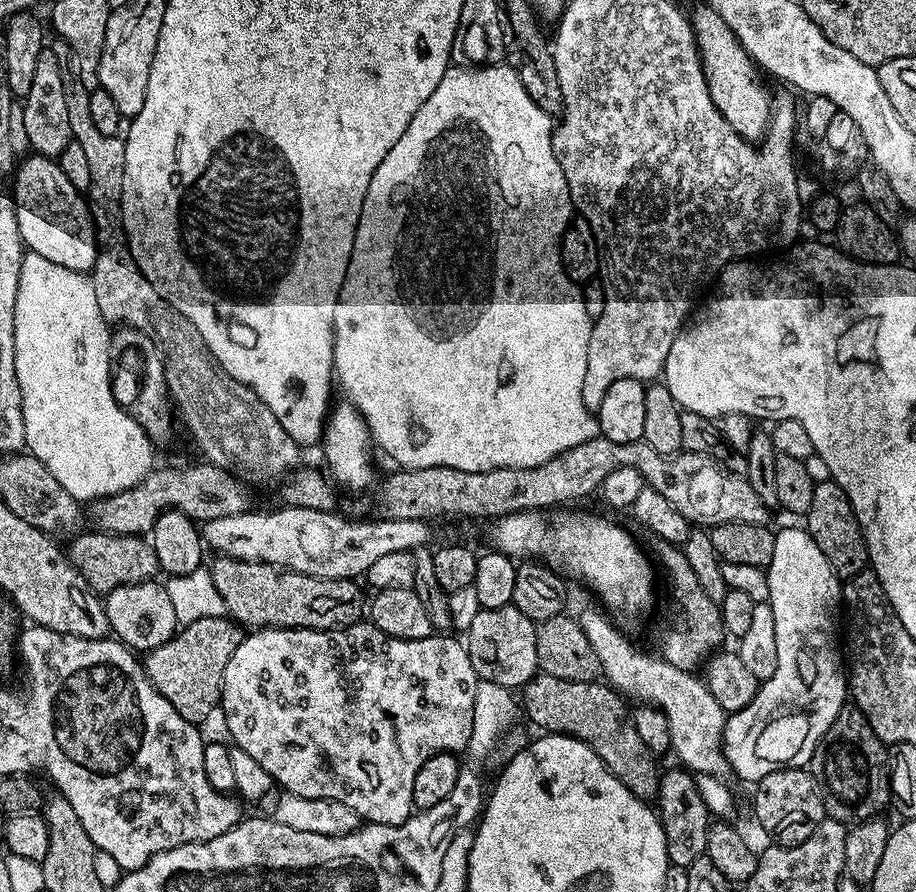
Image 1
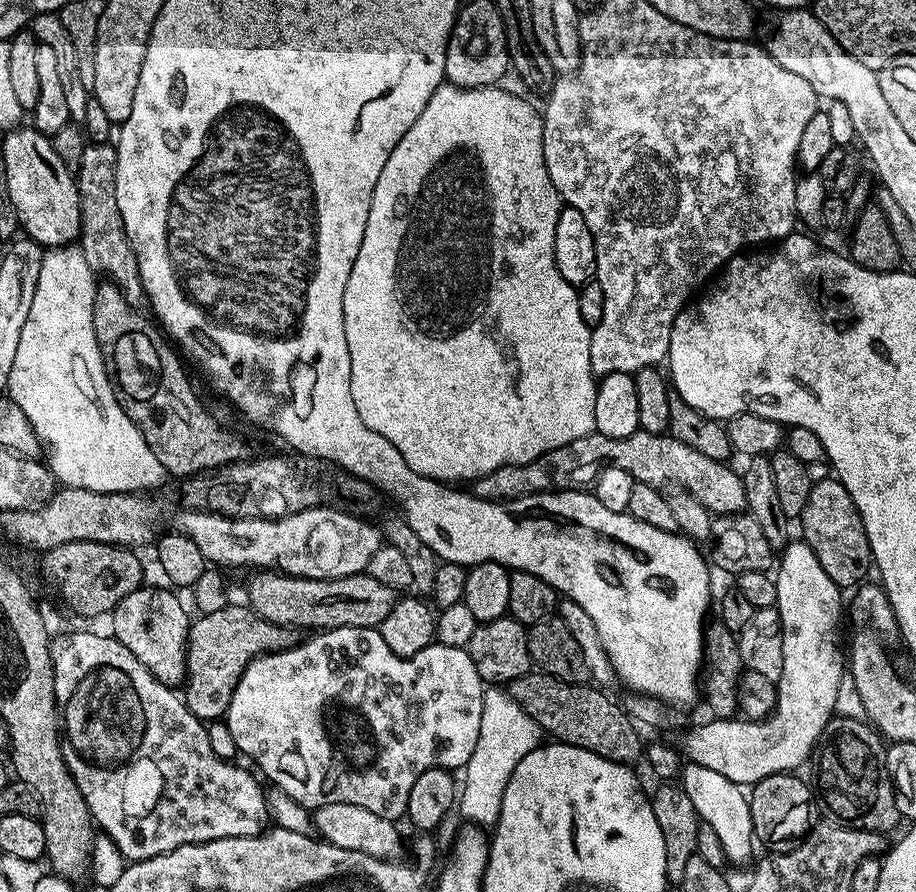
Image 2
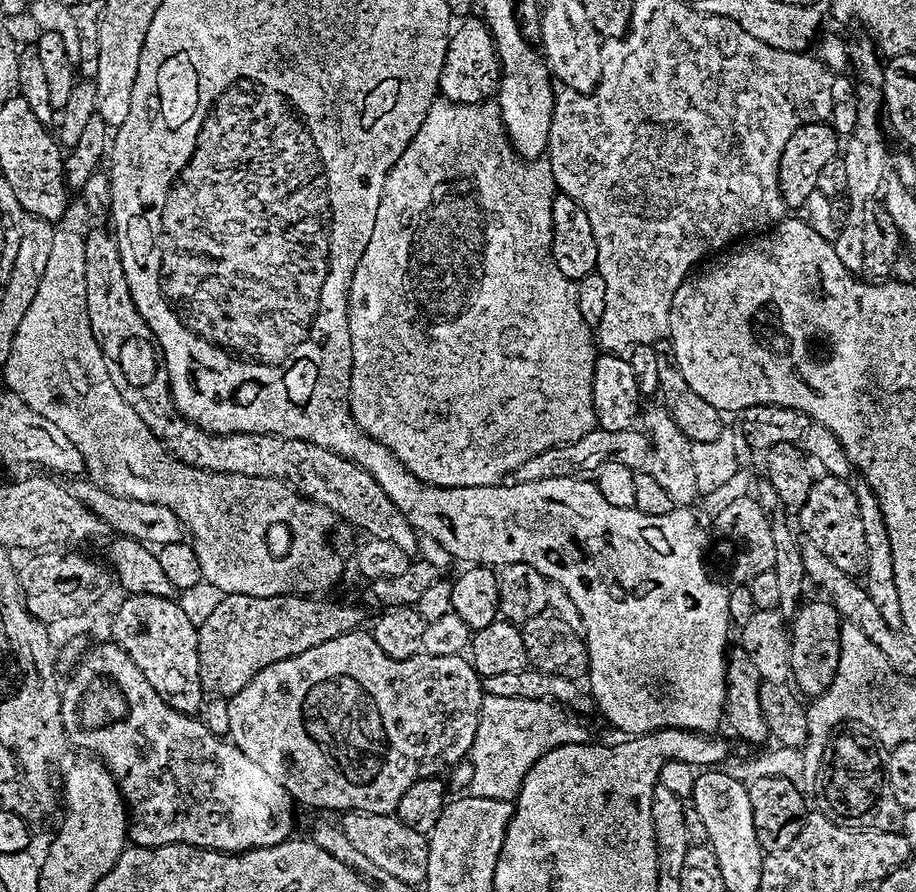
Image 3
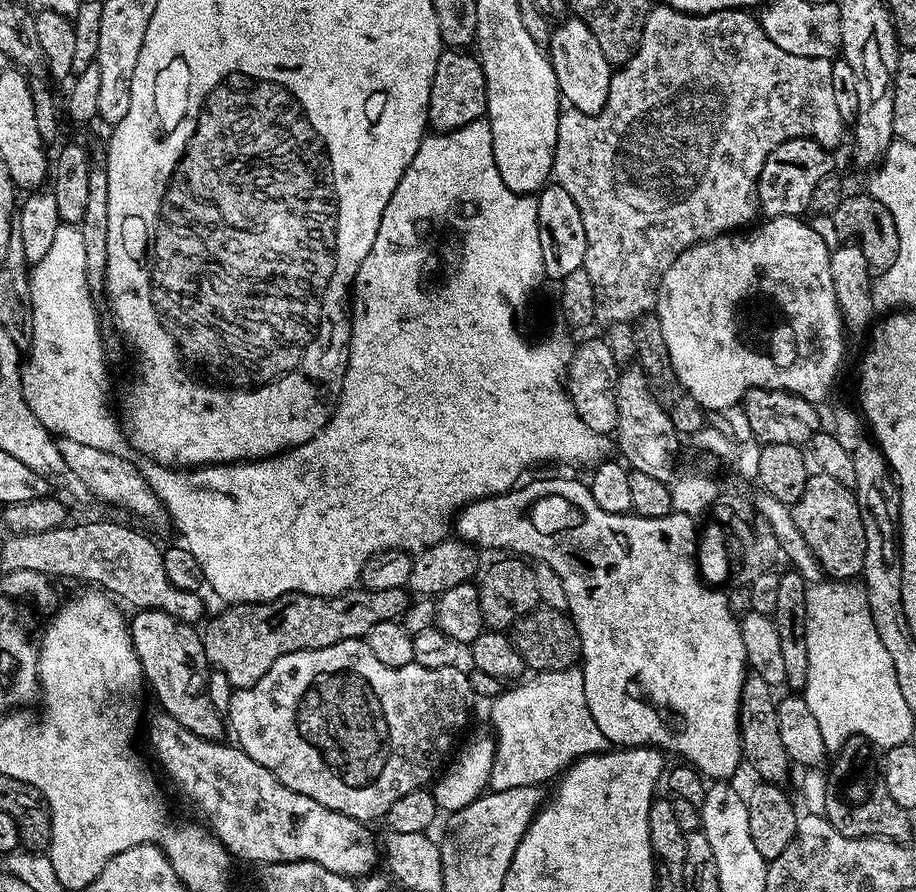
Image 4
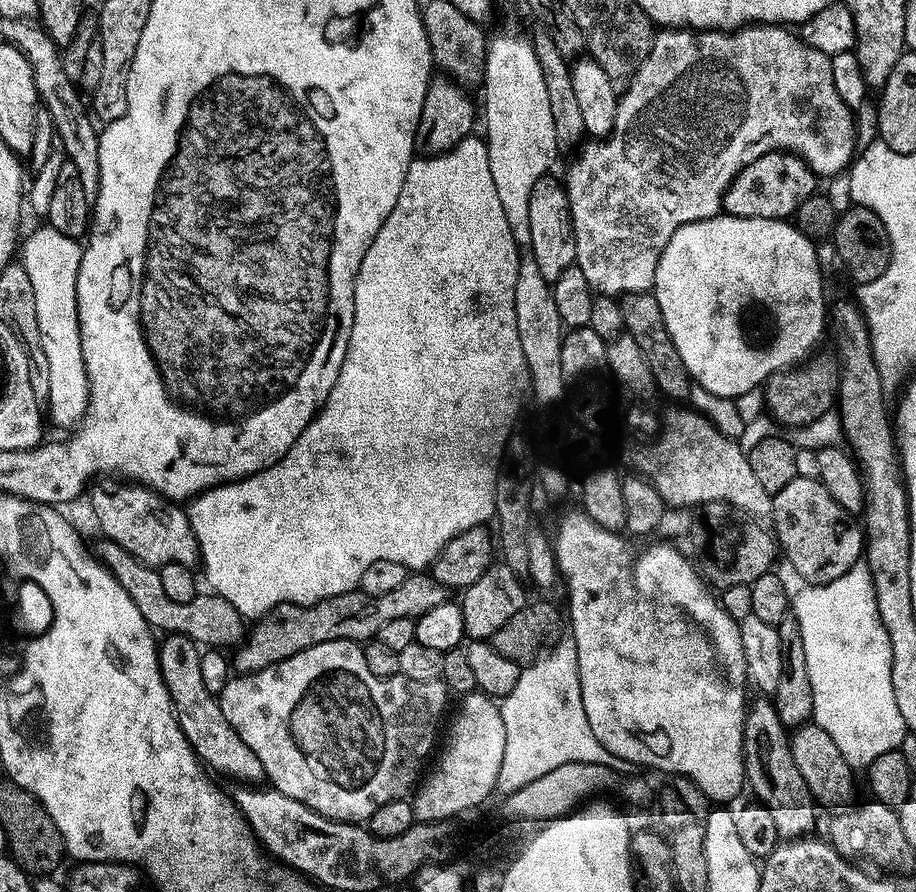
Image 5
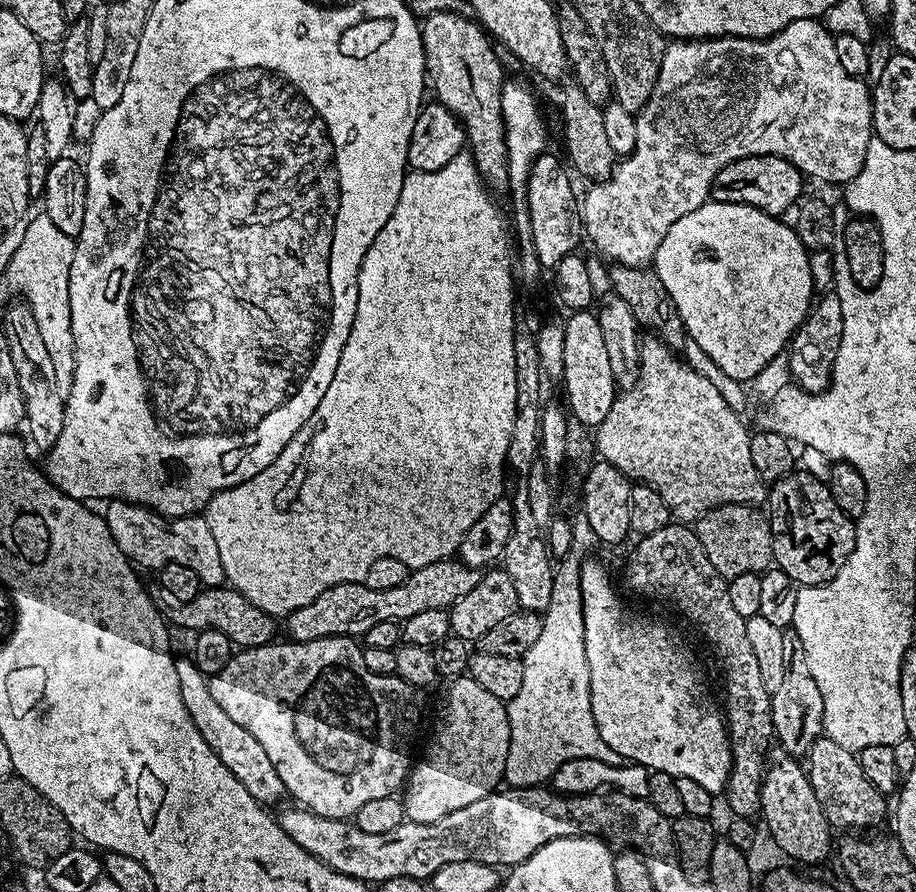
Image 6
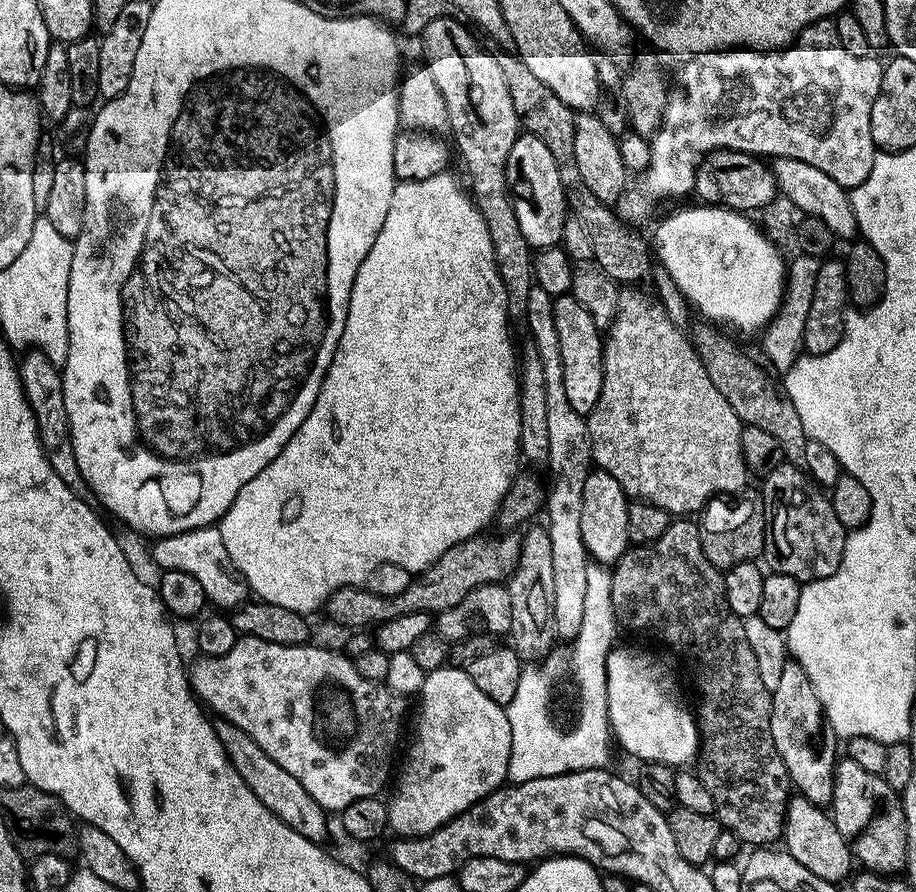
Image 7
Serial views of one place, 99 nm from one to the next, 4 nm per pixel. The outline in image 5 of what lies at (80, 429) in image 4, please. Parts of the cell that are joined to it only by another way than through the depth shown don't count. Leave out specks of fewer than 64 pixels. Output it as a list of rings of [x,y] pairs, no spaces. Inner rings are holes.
[[[43,227],[34,229],[25,240],[23,237],[18,256],[34,286],[40,341],[42,350],[46,350],[46,360],[50,362],[50,394],[46,401],[46,412],[52,415],[58,427],[71,429],[79,425],[88,413],[88,370],[82,354],[76,289],[82,262],[82,244],[77,237],[62,234],[62,230]]]

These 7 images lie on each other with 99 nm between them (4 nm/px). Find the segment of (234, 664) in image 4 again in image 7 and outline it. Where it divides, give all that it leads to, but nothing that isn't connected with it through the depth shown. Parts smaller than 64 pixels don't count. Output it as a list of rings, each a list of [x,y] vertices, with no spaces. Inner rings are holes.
[[[477,534],[471,536],[463,544],[456,544],[450,550],[446,550],[446,554],[439,556],[430,567],[425,568],[423,572],[413,578],[410,586],[406,586],[406,590],[402,590],[402,594],[398,594],[397,596],[379,596],[368,591],[367,587],[364,586],[340,588],[333,596],[328,598],[326,612],[329,612],[338,623],[345,624],[348,630],[361,630],[367,629],[369,626],[382,625],[390,618],[398,618],[402,614],[414,614],[415,612],[438,614],[450,606],[458,606],[458,602],[462,602],[462,598],[466,598],[466,594],[470,594],[470,590],[474,590],[479,584],[499,584],[507,581],[508,577],[516,571],[516,567],[520,561],[521,537],[519,535],[484,535]]]

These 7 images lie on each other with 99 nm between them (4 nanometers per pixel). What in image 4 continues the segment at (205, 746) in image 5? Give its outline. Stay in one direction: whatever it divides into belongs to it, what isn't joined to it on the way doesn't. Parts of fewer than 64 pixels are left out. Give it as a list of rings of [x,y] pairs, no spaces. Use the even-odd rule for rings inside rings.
[[[145,608],[135,613],[136,617],[131,617],[130,627],[132,629],[132,645],[140,659],[140,670],[144,673],[147,687],[152,687],[152,692],[156,695],[159,707],[167,712],[178,726],[186,726],[190,734],[198,734],[198,738],[219,741],[223,732],[226,732],[226,720],[223,715],[214,708],[207,694],[207,678],[210,665],[206,658],[206,650],[201,633],[195,627],[178,618],[170,618],[170,614],[162,614],[158,610]]]

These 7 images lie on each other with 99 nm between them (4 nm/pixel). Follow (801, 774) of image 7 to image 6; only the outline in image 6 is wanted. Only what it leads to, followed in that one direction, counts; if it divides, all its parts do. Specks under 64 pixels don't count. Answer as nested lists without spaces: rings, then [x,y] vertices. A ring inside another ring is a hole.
[[[793,627],[785,628],[782,634],[782,655],[788,659],[788,665],[786,674],[782,674],[782,686],[778,686],[778,690],[771,693],[772,730],[779,747],[789,756],[804,758],[812,749],[812,743],[824,735],[822,690],[818,690],[818,682],[814,682],[814,674],[810,674],[802,638],[798,638]]]

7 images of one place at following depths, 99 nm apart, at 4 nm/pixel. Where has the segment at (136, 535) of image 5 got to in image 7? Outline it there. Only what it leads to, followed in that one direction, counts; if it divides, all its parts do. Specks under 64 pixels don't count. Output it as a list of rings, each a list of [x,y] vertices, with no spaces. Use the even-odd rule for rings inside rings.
[[[219,527],[195,528],[194,530],[179,532],[173,536],[161,536],[153,544],[156,545],[152,548],[152,560],[157,564],[157,569],[186,570],[186,574],[194,574],[194,578],[198,578],[198,582],[202,582],[202,590],[208,596],[209,601],[220,607],[217,609],[226,610],[222,608],[228,608],[227,610],[235,610],[249,599],[250,589],[248,583],[244,580],[243,574],[234,566],[230,554],[226,554],[226,546],[222,542]]]

